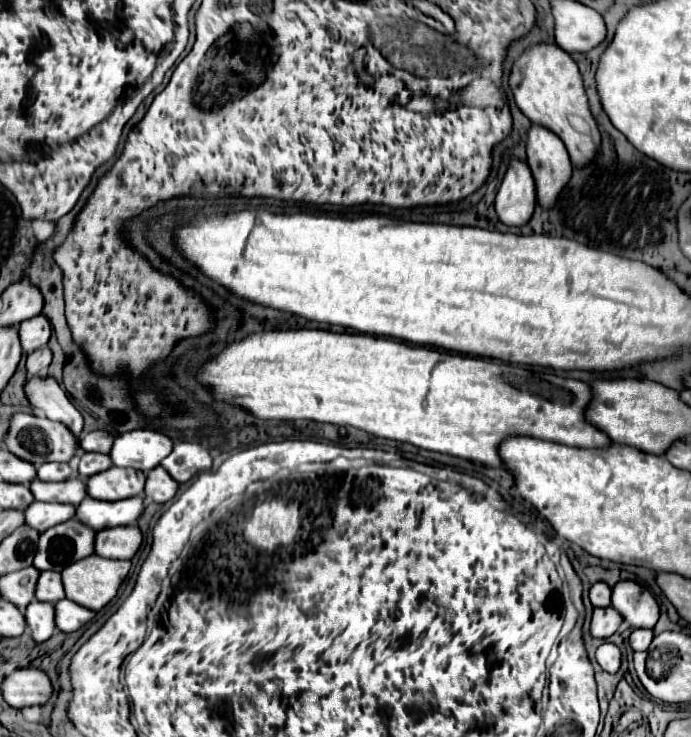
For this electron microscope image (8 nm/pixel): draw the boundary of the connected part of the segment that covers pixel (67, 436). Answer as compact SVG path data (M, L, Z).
M24 412L10 416L4 442L6 442L8 452L12 452L14 456L34 466L40 466L46 462L70 462L70 458L74 458L74 454L78 452L76 438L72 436L68 428L64 428L64 424L52 422L48 418L38 418L34 414L24 414Z

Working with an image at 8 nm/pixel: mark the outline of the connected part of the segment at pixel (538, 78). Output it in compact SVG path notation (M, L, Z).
M548 42L532 44L514 60L508 84L518 108L530 118L530 122L542 124L560 136L572 164L584 166L594 158L600 146L600 132L590 114L578 66L566 50Z

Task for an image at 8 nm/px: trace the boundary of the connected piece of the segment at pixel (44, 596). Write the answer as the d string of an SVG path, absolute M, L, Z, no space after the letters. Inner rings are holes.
M40 572L38 584L36 584L36 600L56 604L64 598L64 588L58 572Z

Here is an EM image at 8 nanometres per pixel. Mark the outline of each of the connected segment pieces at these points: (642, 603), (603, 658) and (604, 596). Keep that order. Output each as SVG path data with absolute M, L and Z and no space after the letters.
M630 580L618 582L612 588L612 608L630 624L630 628L652 628L660 616L654 596Z
M604 642L596 650L596 660L602 666L602 670L614 674L620 668L620 650L612 642Z
M596 582L590 588L590 602L596 608L606 608L610 606L610 586L604 582Z

